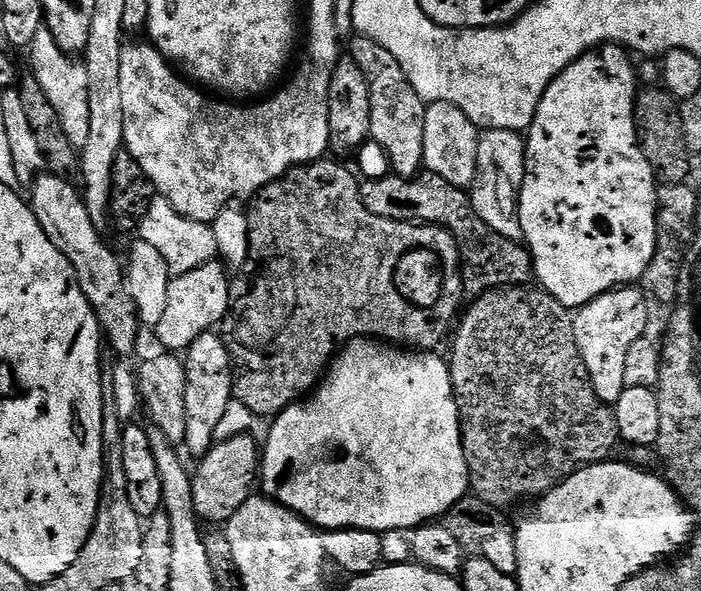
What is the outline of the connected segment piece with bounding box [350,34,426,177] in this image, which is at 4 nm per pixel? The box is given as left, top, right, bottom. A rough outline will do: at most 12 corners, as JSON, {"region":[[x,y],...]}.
{"region":[[353,35],[371,143],[397,176],[424,163],[425,101],[378,42]]}

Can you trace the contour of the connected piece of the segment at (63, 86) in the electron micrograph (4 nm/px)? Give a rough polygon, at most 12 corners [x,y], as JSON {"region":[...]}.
{"region":[[40,27],[26,56],[56,123],[79,150],[89,133],[86,66]]}

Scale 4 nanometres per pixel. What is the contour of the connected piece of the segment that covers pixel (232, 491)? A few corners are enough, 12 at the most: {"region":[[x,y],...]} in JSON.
{"region":[[258,442],[213,443],[193,469],[197,517],[223,525],[250,498]]}

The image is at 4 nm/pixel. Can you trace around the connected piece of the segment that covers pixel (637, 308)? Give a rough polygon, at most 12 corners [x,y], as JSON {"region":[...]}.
{"region":[[639,287],[603,292],[572,329],[603,404],[624,393],[626,353],[650,311]]}

